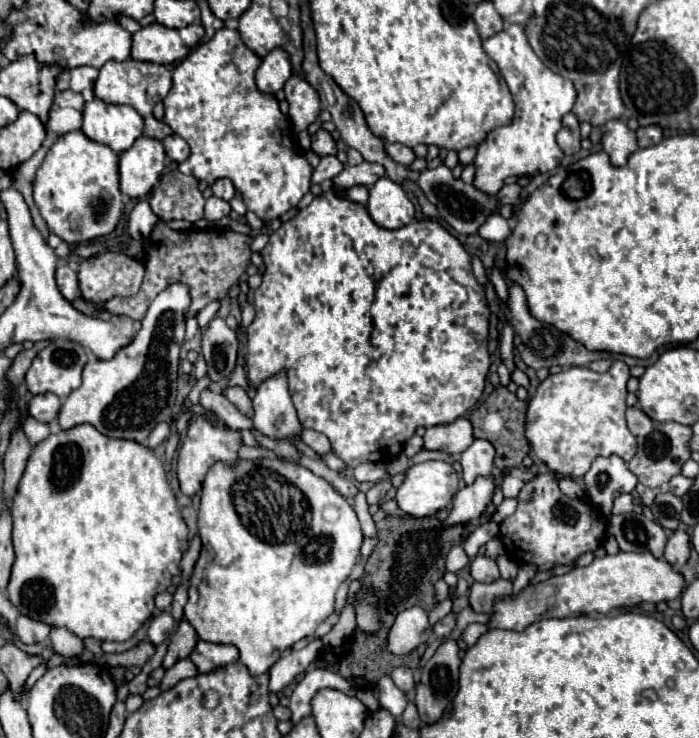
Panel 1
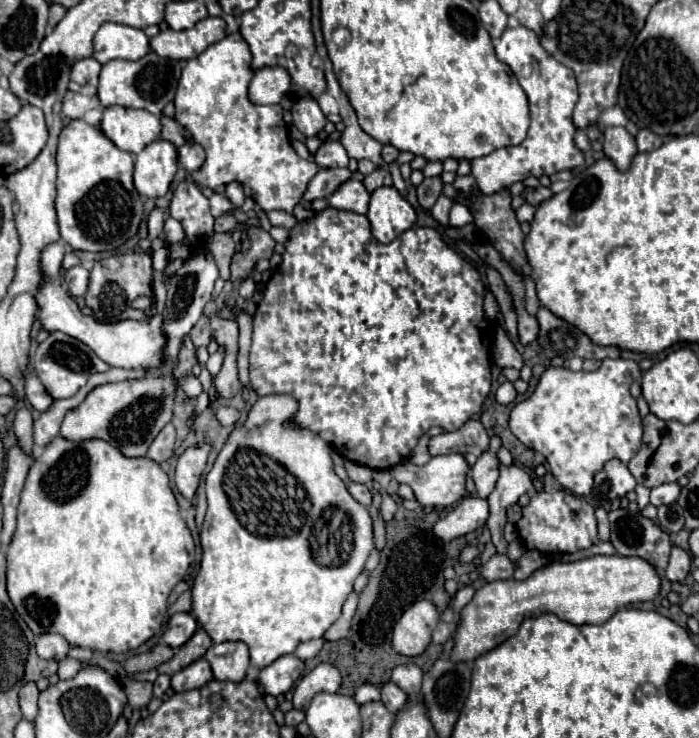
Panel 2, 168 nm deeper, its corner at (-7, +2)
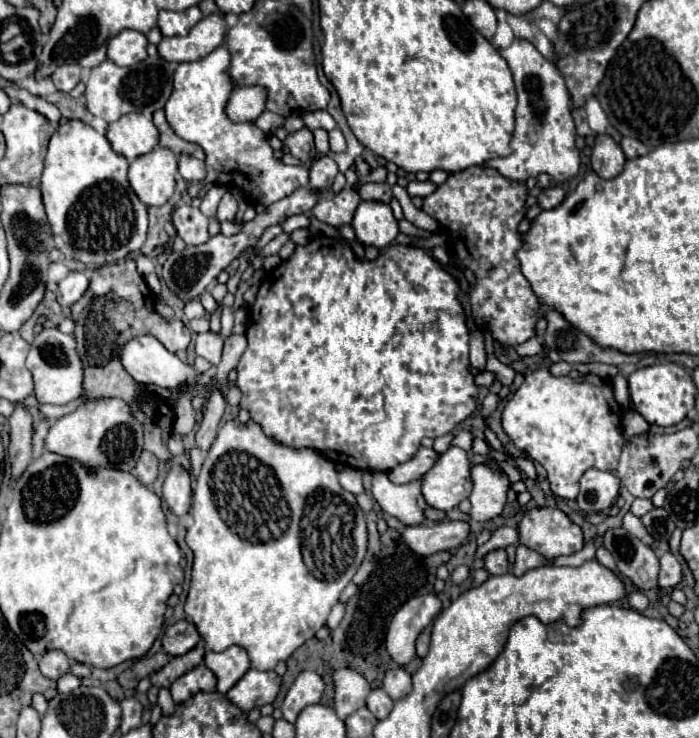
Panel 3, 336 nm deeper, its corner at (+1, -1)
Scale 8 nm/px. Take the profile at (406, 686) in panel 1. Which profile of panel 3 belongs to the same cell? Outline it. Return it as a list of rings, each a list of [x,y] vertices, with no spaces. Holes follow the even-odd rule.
[[[393,668],[383,678],[383,690],[393,698],[399,700],[411,692],[411,676],[403,668]]]

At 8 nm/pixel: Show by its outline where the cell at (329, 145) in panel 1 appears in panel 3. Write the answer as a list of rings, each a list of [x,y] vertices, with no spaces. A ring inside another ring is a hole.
[[[321,156],[321,158],[313,160],[313,164],[309,168],[309,178],[311,178],[309,186],[313,190],[329,190],[329,184],[337,176],[337,172],[339,172],[339,168],[337,168],[335,160],[329,156]]]

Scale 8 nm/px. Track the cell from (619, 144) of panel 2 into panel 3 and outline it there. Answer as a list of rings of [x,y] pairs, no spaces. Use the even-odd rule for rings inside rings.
[[[599,134],[595,138],[593,154],[591,154],[591,168],[601,176],[601,178],[615,178],[623,166],[625,166],[625,154],[621,152],[621,146],[609,136],[609,134]]]

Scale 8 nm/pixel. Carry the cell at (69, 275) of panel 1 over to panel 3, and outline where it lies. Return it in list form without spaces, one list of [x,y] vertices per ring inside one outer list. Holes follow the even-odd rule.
[[[71,272],[67,274],[61,282],[59,282],[59,290],[57,290],[57,302],[61,306],[71,306],[75,304],[87,290],[89,286],[89,278],[83,272]]]

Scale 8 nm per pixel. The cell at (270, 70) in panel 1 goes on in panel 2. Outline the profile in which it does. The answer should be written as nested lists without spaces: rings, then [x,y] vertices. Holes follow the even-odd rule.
[[[281,67],[257,69],[249,83],[249,99],[255,105],[273,105],[289,91],[289,73]]]

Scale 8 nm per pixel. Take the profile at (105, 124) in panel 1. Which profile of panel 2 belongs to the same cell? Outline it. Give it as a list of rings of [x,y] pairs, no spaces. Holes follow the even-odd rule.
[[[107,107],[99,129],[123,151],[141,153],[149,143],[159,139],[161,121],[145,109]]]

